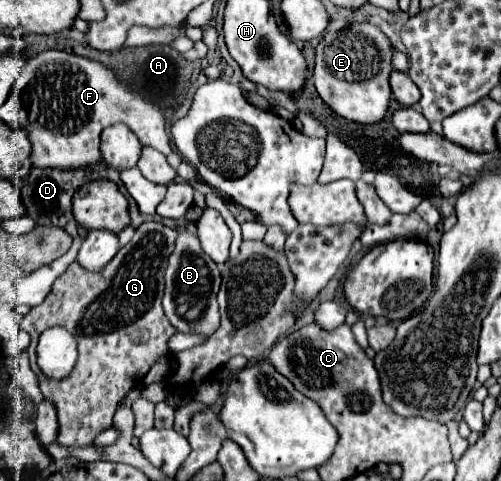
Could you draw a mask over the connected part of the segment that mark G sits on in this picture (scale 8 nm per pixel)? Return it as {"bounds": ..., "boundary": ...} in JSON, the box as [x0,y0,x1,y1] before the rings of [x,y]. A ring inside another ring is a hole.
{"bounds":[20,221,176,447],"boundary":[[[156,221],[142,223],[136,229],[130,243],[126,243],[102,271],[98,271],[98,273],[84,271],[84,267],[80,267],[80,263],[74,261],[68,267],[68,271],[64,271],[64,275],[60,275],[54,281],[48,297],[40,305],[30,309],[30,313],[20,323],[22,329],[32,337],[28,355],[30,355],[30,367],[40,381],[40,391],[42,391],[44,399],[54,403],[54,407],[58,411],[58,439],[56,439],[58,445],[62,445],[62,447],[92,445],[96,435],[100,435],[100,431],[106,431],[108,427],[112,427],[112,417],[116,413],[116,407],[124,399],[124,395],[132,387],[142,383],[148,369],[160,357],[168,355],[168,341],[176,333],[176,329],[168,323],[160,301],[162,301],[162,291],[164,291],[164,281],[162,281],[164,269],[166,269],[168,257],[174,249],[174,239],[176,239],[174,229],[170,229],[162,223],[156,223]],[[54,325],[64,327],[78,341],[78,363],[76,363],[76,369],[74,369],[72,377],[68,379],[68,383],[46,383],[46,379],[40,379],[40,369],[36,365],[34,349],[36,349],[38,337],[44,329],[54,327]]]}

